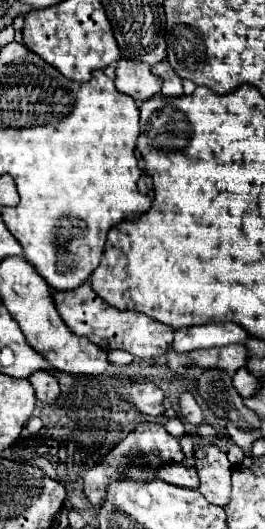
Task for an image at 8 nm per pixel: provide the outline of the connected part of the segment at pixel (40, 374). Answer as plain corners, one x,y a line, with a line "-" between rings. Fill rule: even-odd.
38,370
32,374
32,378
28,378
30,384
34,386
36,390
36,398
42,400
42,402
54,402
56,396
60,394
60,386
58,386
58,380
52,372
48,370

